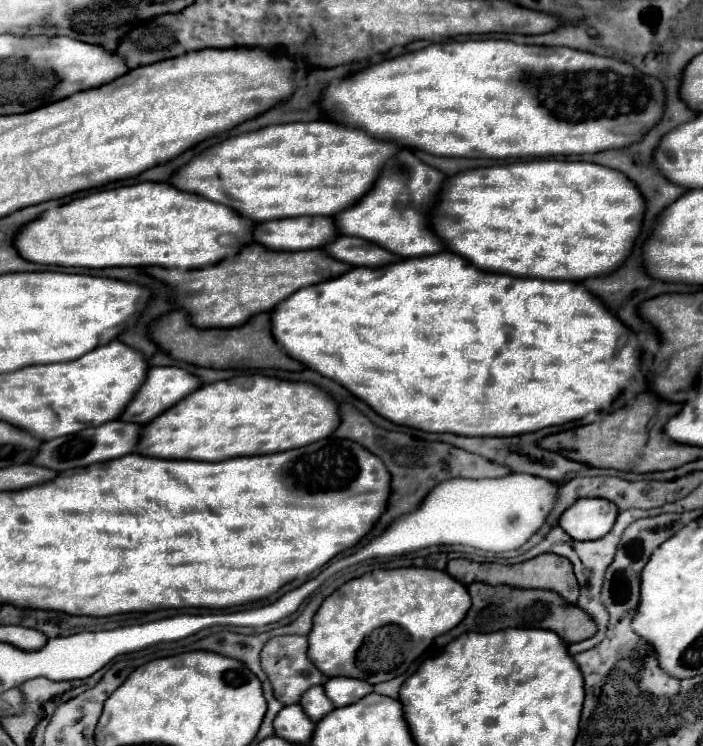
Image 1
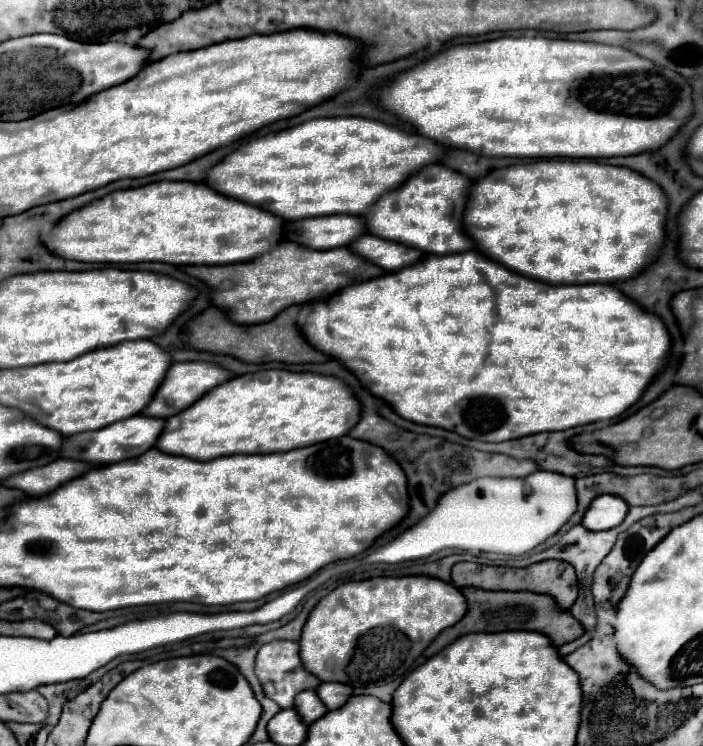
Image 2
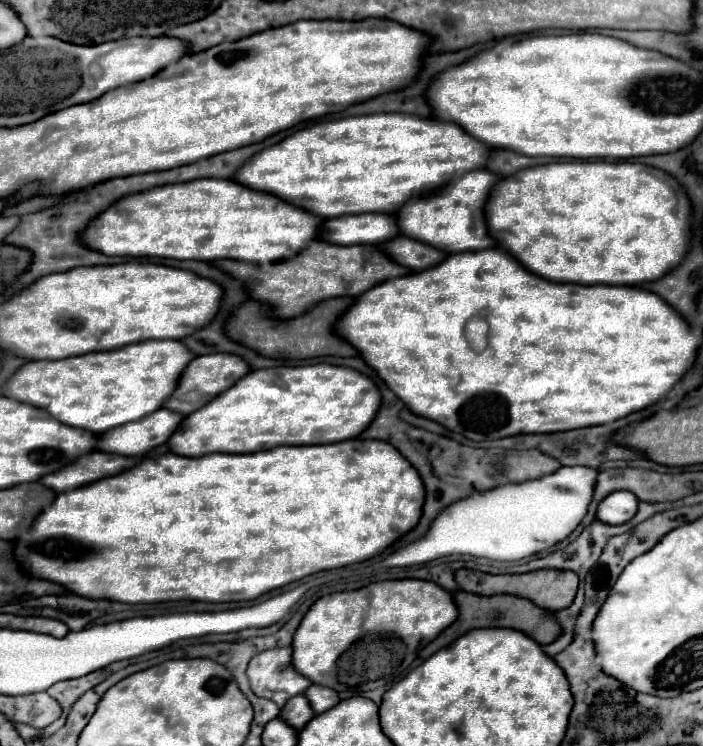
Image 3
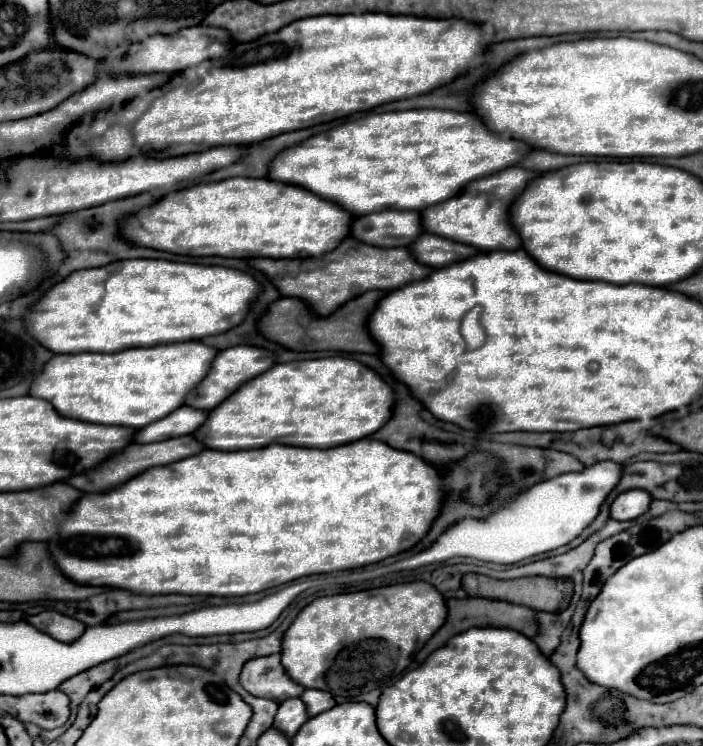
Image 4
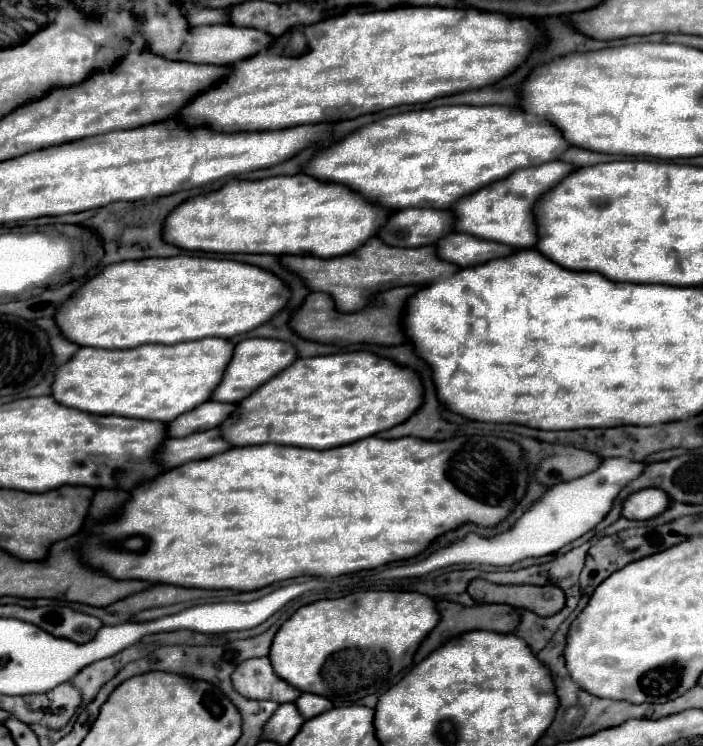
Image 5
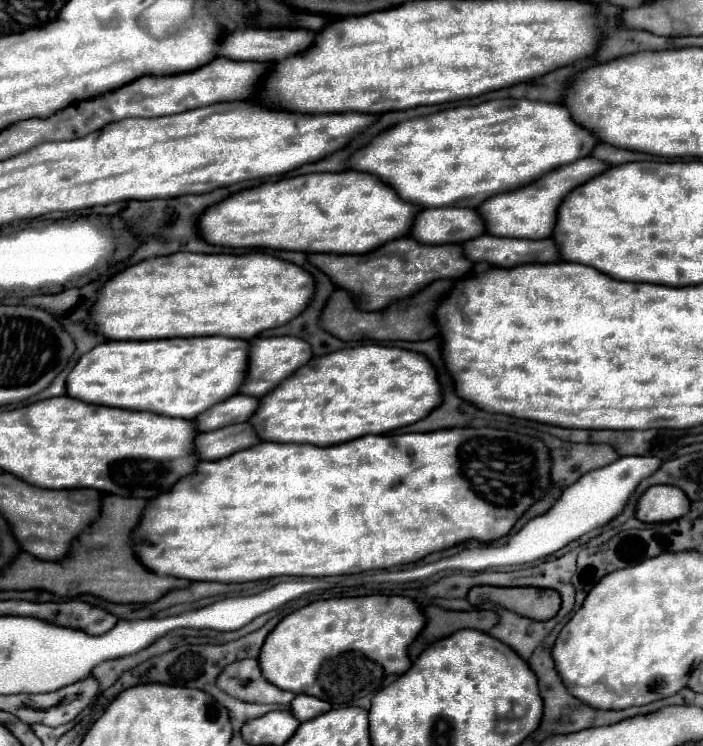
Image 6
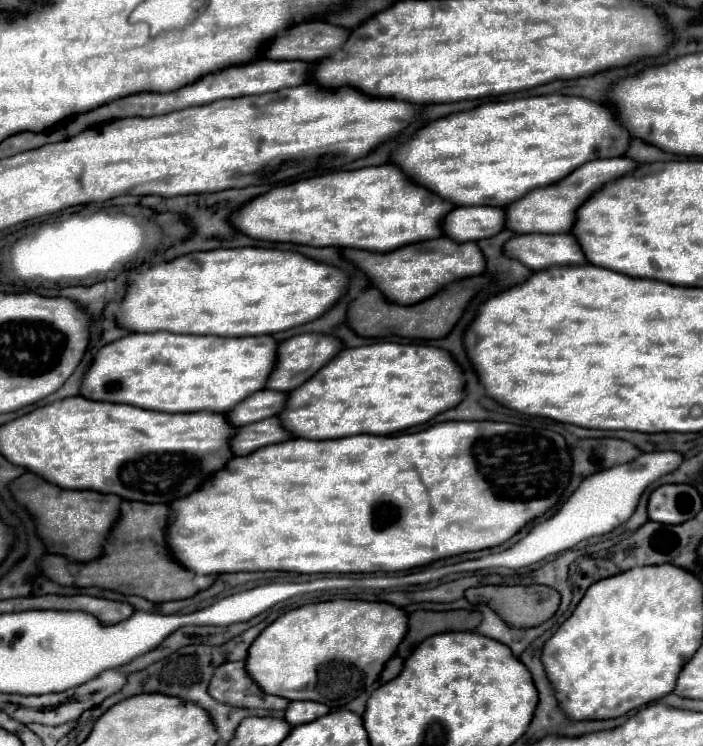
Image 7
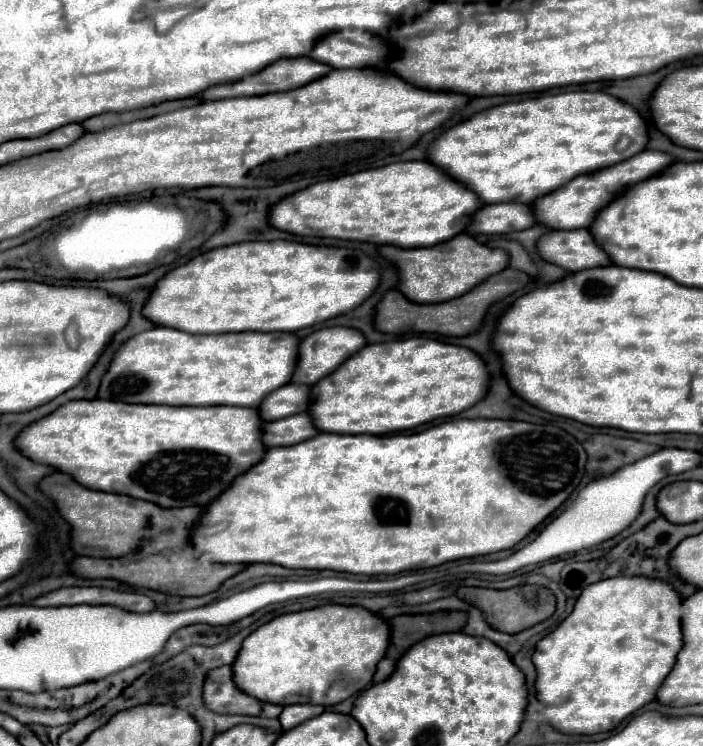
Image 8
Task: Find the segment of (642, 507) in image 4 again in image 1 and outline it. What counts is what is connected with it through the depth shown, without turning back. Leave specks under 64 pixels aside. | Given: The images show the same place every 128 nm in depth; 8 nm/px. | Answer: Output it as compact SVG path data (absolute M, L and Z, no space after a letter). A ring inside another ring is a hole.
M582 498L562 514L560 526L576 540L596 540L612 530L616 518L618 510L606 498Z

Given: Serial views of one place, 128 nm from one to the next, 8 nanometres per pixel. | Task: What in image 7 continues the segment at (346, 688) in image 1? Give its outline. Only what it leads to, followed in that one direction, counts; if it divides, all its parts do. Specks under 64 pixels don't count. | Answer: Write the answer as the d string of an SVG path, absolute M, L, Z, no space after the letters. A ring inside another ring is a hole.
M290 702L284 720L290 726L298 726L298 724L306 724L312 722L324 714L328 714L328 706L320 704L320 702Z

